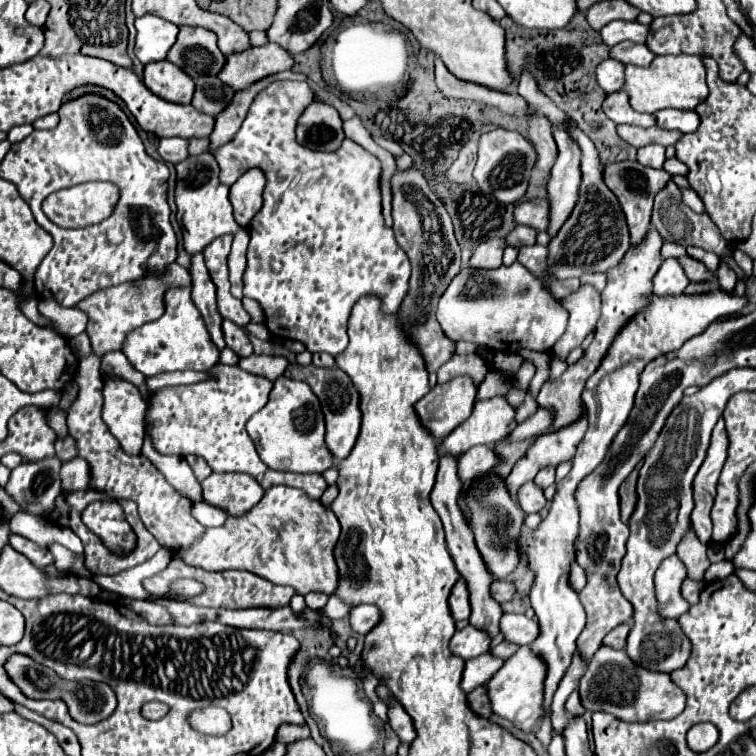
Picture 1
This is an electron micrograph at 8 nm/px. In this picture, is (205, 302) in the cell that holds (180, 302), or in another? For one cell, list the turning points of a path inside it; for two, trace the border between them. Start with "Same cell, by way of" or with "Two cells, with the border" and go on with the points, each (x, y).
Two cells, with the border (191, 287), (192, 300), (194, 301), (196, 308), (198, 308), (200, 314), (202, 315), (204, 324), (208, 329), (212, 342), (220, 349)

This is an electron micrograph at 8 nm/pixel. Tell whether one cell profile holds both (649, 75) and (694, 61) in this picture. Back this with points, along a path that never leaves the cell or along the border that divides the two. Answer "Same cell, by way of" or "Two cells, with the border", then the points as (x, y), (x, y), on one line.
Same cell, by way of (666, 81), (683, 73)

